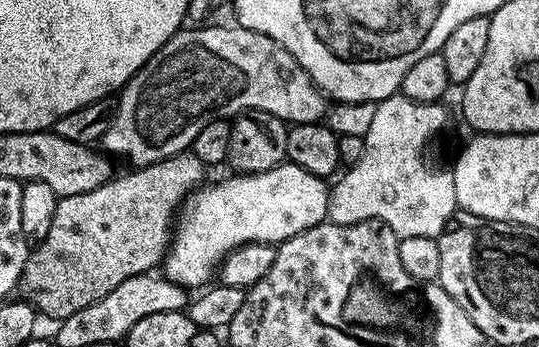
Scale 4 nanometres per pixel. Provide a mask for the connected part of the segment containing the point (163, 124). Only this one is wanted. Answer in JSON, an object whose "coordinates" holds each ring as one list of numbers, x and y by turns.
{"coordinates":[[209,25,179,29,121,90,122,98,117,98,118,110,112,127,108,127,100,142,101,148,111,158,127,157,131,161,129,164,134,167,155,165,157,161,189,150,196,135,200,135,200,131,204,131,210,121,233,119,247,109,268,111,281,121,296,125,321,122,327,116,326,94,306,74,304,67,300,67,300,63,296,63,296,59,284,47,280,47,280,43,251,29]]}

